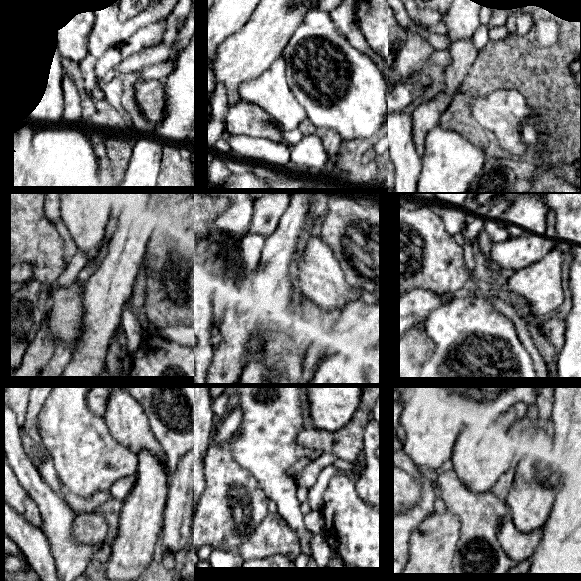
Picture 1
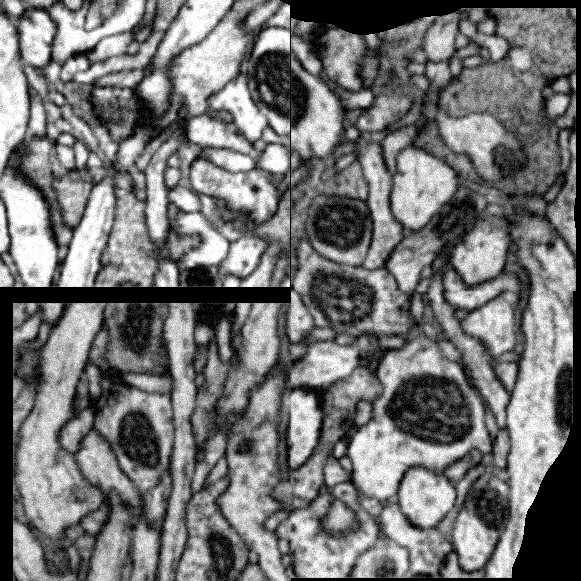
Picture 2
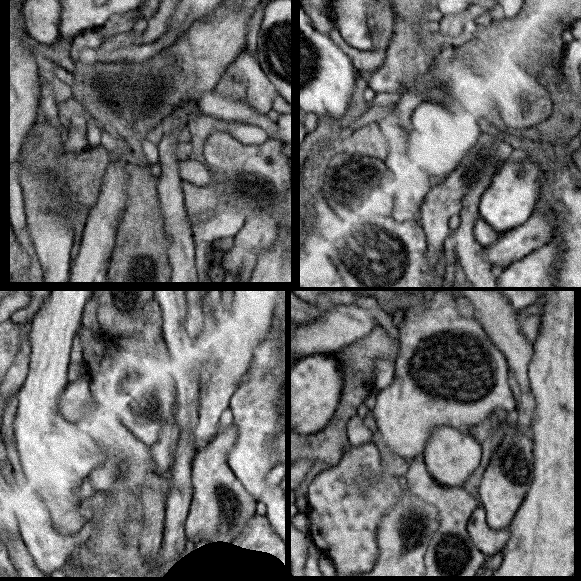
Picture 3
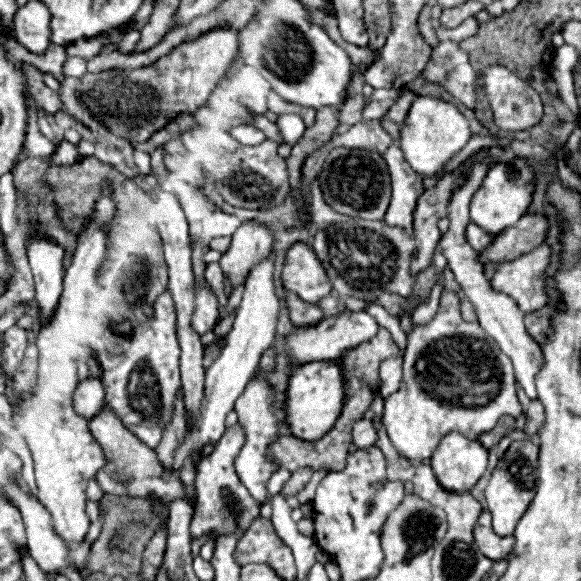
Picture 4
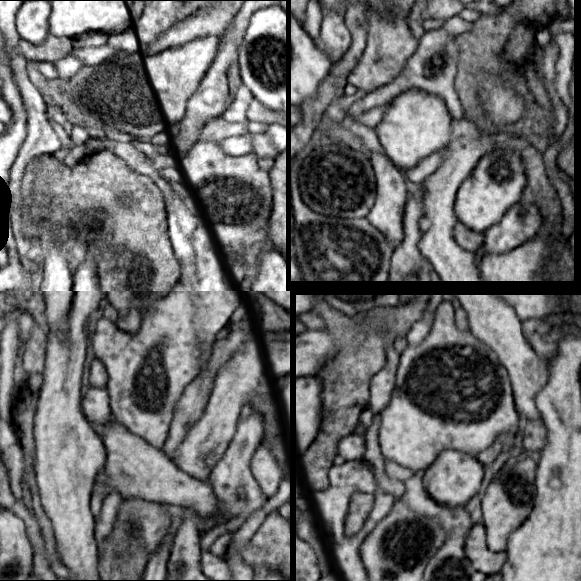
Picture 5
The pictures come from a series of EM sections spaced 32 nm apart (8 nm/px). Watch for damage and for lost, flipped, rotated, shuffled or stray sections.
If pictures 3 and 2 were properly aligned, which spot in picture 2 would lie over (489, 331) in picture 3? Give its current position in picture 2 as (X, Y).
(469, 374)

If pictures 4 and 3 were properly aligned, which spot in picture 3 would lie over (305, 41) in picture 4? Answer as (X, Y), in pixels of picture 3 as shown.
(307, 46)

